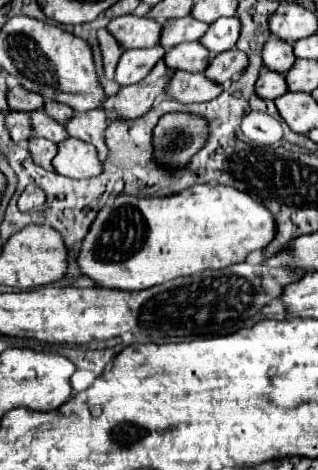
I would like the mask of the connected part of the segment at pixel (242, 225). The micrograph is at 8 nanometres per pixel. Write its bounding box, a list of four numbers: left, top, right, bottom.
[79,186,277,290]

